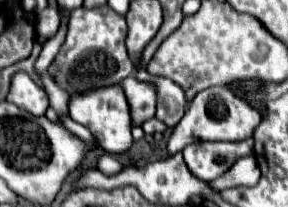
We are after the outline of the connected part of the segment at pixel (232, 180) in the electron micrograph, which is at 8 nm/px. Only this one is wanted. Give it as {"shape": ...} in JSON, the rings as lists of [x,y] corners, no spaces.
{"shape":[[[254,156],[250,158],[240,158],[226,174],[222,174],[222,178],[216,178],[214,182],[210,182],[212,190],[226,190],[226,188],[234,188],[234,186],[254,186],[258,184],[260,178],[260,168]]]}

